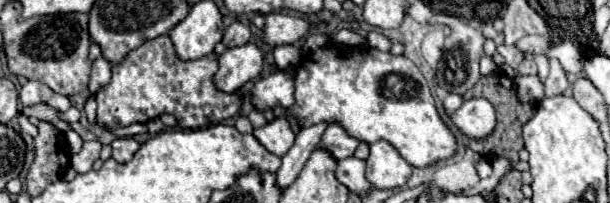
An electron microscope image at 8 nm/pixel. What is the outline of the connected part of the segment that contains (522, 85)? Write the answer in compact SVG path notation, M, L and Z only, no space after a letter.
M517 76L515 78L515 92L523 104L537 104L545 98L543 84L541 84L539 76Z

